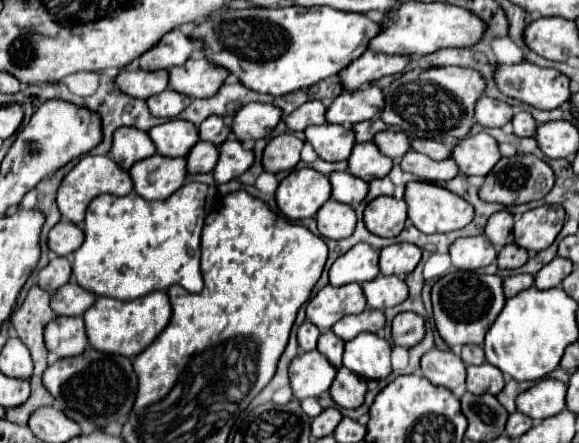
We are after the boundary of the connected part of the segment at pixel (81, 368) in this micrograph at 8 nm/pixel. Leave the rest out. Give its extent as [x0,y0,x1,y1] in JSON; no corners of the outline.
[43,346,137,426]

